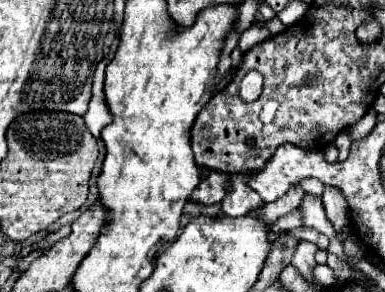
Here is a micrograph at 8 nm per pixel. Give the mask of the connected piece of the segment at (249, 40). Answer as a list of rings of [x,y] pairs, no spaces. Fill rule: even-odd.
[[[251,26],[251,28],[247,28],[243,34],[241,34],[241,38],[239,38],[239,48],[241,48],[241,52],[247,52],[249,48],[253,48],[255,44],[259,44],[259,42],[263,42],[263,40],[267,40],[271,34],[269,34],[269,30],[261,30],[261,26]]]

